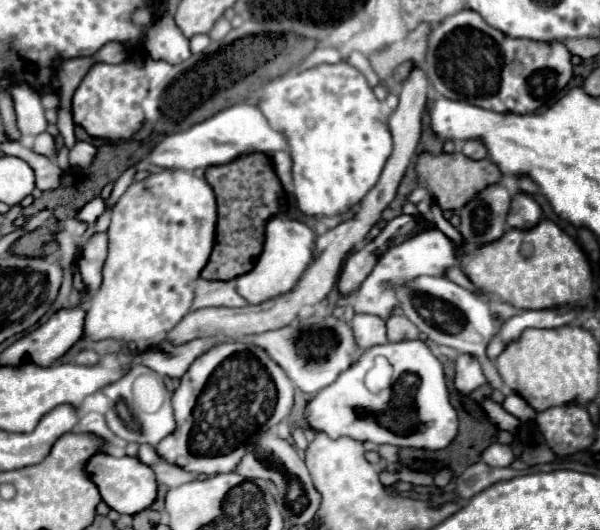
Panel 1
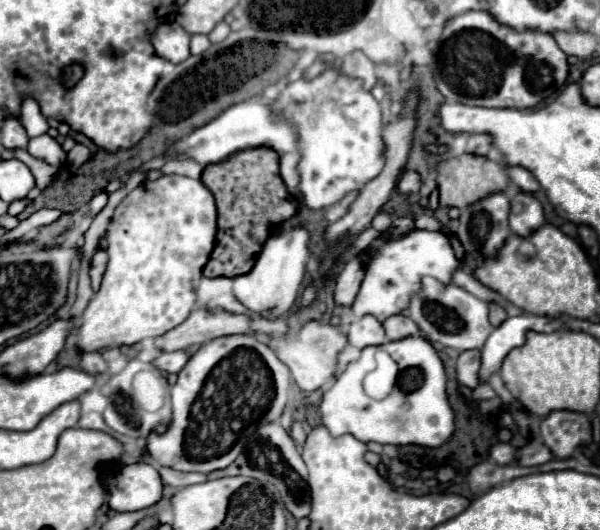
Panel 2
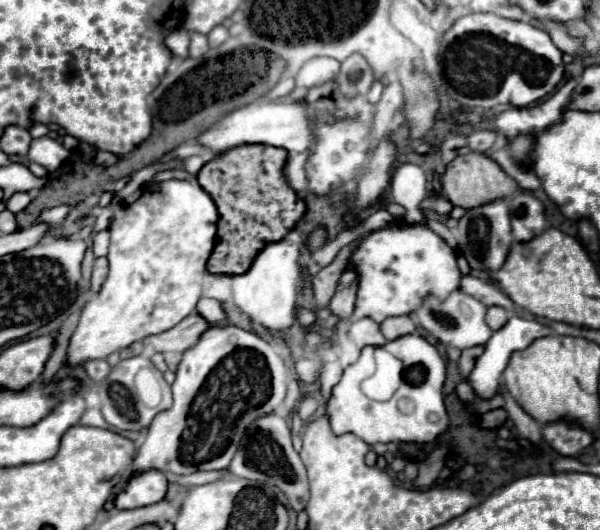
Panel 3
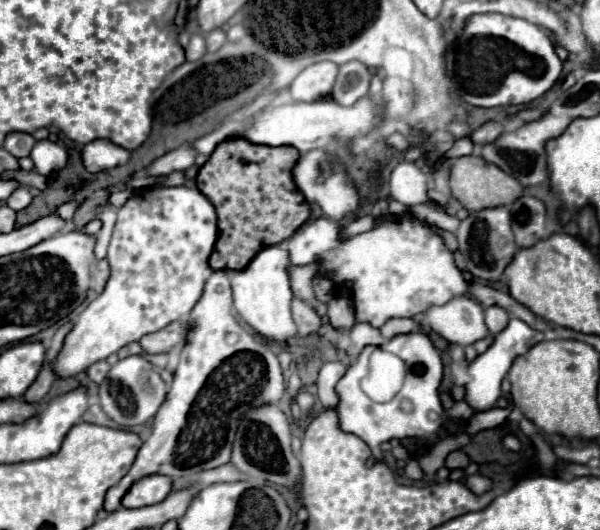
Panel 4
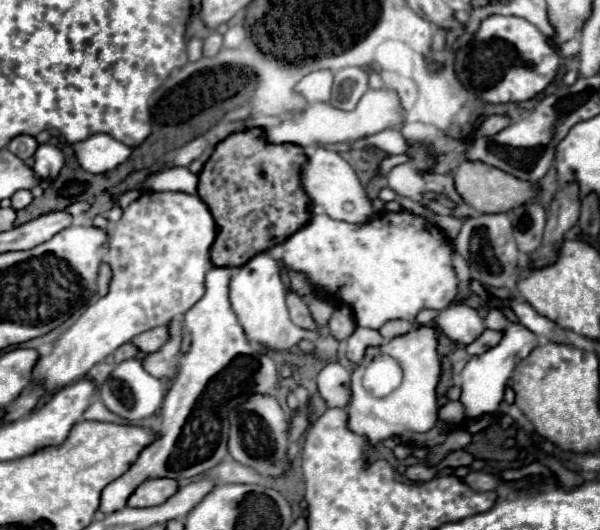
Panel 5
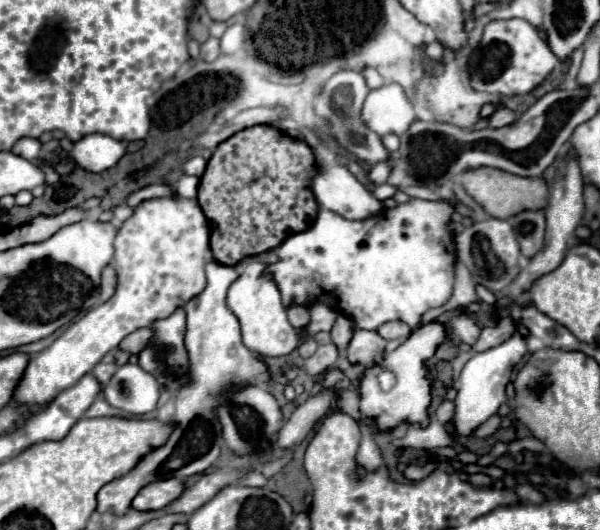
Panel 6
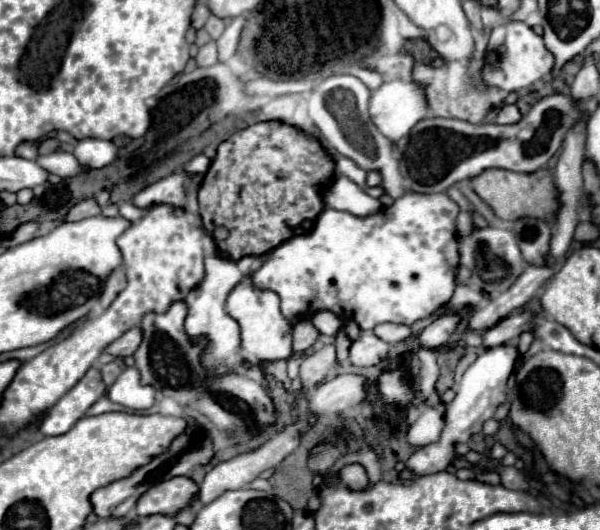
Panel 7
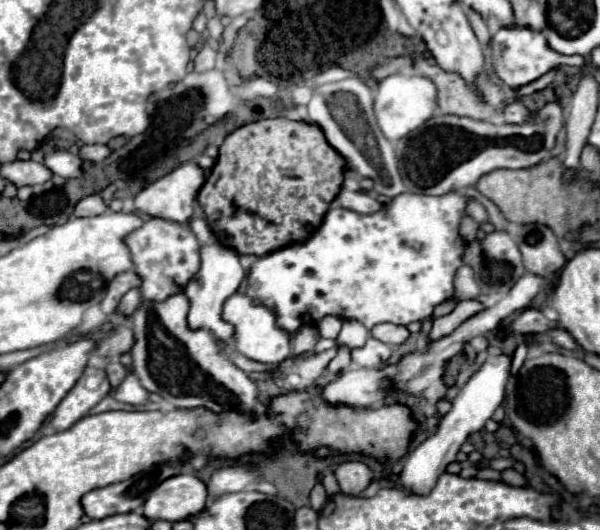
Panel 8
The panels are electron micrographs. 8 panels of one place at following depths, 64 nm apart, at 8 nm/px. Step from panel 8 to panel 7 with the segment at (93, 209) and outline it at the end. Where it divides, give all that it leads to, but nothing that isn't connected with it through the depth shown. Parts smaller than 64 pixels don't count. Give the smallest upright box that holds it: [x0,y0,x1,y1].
[66,198,100,222]

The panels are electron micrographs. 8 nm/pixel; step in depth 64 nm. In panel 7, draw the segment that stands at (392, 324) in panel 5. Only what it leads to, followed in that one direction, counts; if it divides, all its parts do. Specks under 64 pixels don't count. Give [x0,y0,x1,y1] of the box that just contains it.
[374,324,412,344]

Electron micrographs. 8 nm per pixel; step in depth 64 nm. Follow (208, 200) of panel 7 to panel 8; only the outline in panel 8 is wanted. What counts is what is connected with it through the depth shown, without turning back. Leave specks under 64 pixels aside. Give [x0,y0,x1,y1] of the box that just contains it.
[198,118,346,256]

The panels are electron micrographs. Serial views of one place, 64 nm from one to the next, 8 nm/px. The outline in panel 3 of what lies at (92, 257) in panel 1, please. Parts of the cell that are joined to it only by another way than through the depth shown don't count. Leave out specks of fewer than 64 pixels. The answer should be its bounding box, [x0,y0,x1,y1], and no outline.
[90,258,108,292]

